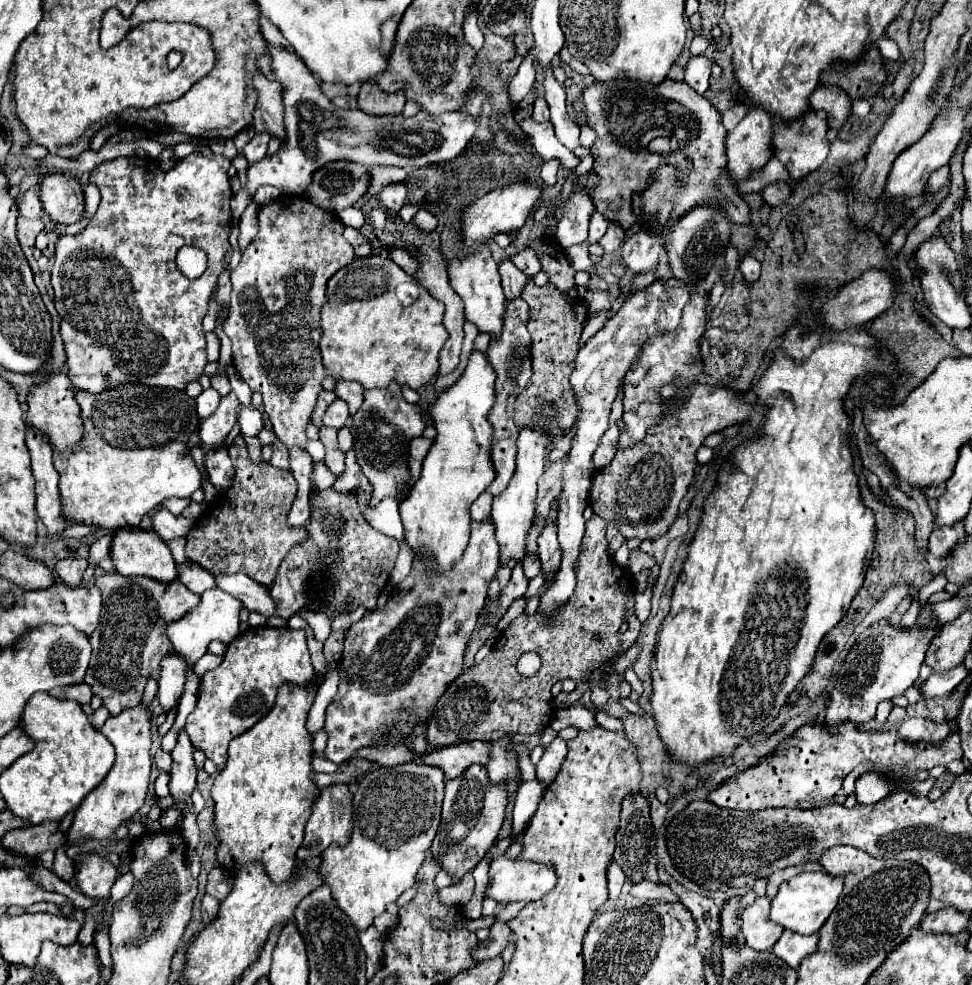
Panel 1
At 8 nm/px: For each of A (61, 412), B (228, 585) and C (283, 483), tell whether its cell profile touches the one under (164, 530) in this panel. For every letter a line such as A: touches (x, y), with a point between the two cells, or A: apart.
A: apart
B: apart
C: touches (190, 530)

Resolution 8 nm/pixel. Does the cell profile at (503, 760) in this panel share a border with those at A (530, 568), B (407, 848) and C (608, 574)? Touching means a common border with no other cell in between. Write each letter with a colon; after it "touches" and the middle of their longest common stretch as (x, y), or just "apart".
A: apart
B: apart
C: touches (500, 738)

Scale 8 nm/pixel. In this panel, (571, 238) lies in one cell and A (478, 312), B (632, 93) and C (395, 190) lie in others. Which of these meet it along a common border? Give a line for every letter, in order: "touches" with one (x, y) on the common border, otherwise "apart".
A: apart
B: touches (591, 200)
C: apart

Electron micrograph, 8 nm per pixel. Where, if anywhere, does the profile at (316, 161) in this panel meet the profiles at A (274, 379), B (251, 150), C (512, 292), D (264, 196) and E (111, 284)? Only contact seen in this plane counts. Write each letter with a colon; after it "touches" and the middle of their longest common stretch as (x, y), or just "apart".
A: touches (293, 193)
B: touches (256, 162)
C: apart
D: touches (266, 185)
E: touches (230, 206)

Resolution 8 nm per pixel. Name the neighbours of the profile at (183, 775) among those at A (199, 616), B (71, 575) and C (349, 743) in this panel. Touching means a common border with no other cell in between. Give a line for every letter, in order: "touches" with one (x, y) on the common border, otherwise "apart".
A: touches (177, 740)
B: apart
C: apart

